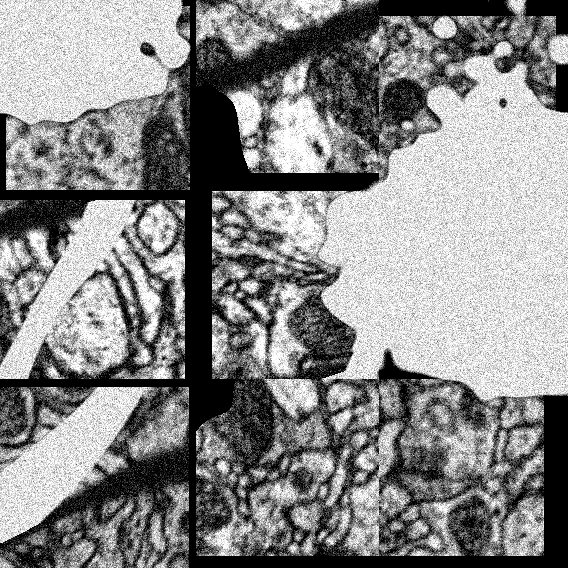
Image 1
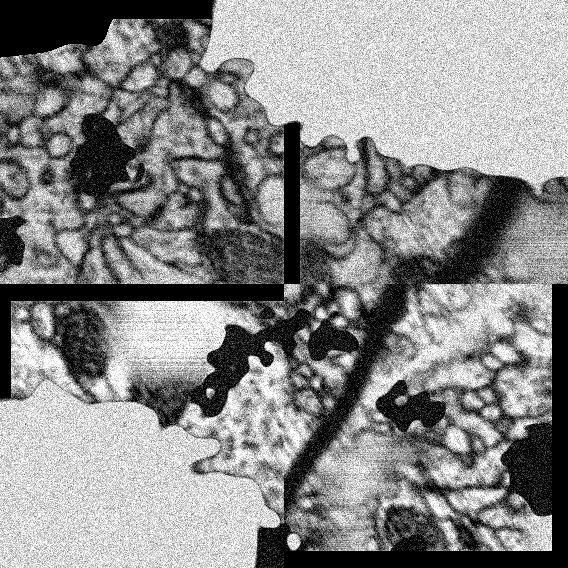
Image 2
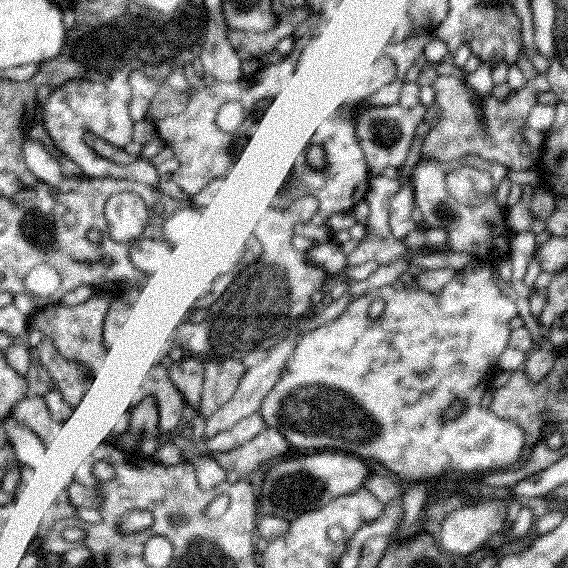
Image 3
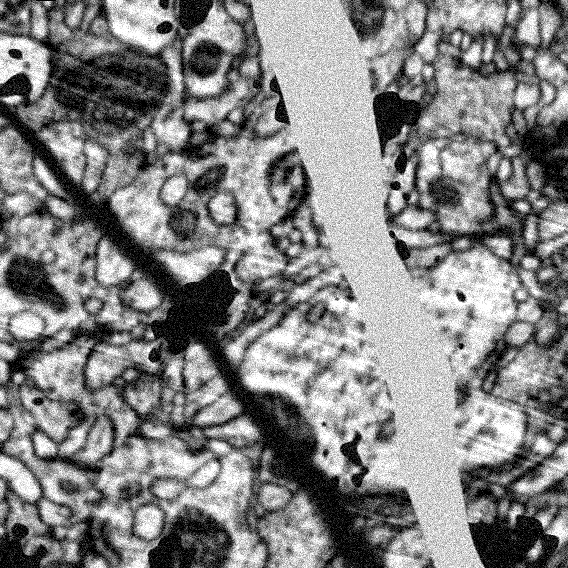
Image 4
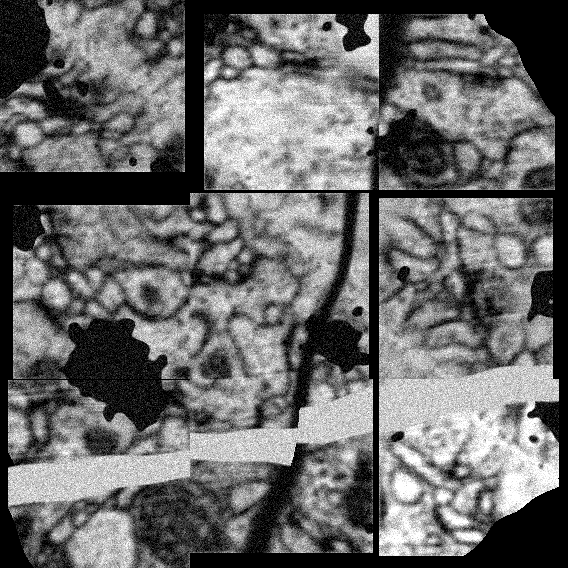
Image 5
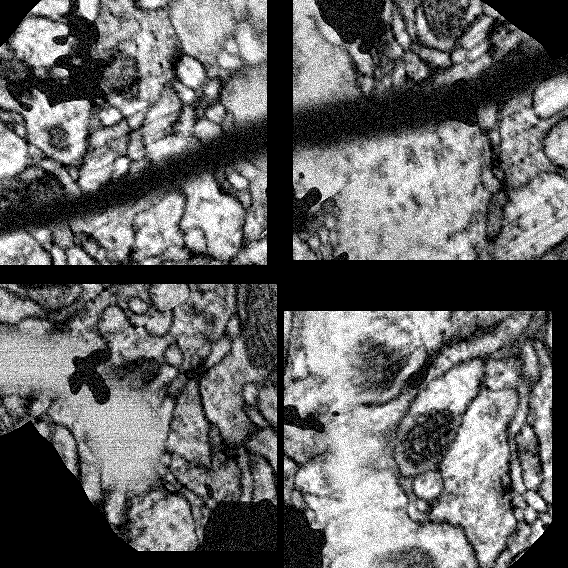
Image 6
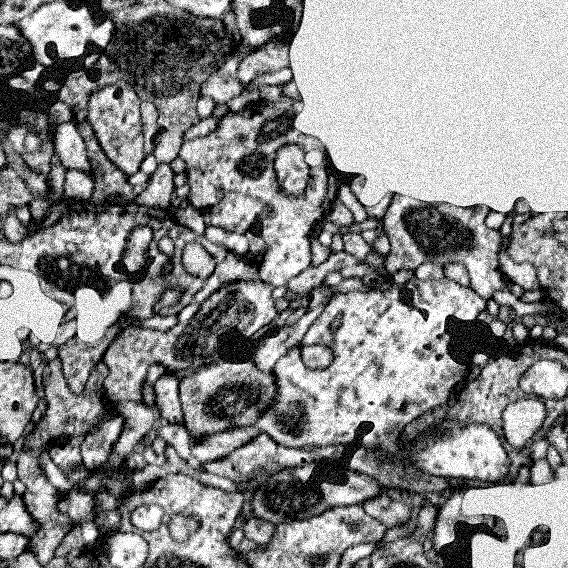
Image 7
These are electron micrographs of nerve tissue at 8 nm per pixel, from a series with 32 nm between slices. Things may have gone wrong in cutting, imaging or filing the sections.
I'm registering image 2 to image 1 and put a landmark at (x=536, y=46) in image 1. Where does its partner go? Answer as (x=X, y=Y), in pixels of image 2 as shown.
(x=135, y=56)

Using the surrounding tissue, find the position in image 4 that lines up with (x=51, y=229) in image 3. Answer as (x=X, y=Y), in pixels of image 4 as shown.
(x=40, y=274)

